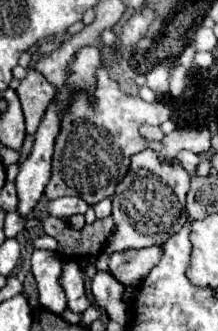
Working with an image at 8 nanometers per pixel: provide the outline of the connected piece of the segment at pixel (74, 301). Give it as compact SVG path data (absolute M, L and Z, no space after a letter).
M66 261L62 263L62 275L60 275L60 285L66 293L68 299L68 309L72 313L84 313L90 303L84 293L84 279L80 273L80 267L76 261Z

